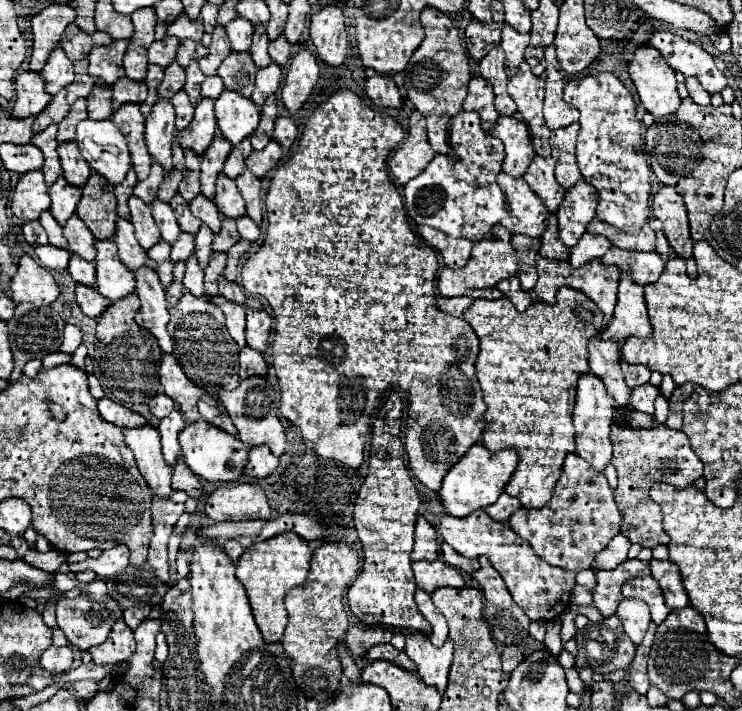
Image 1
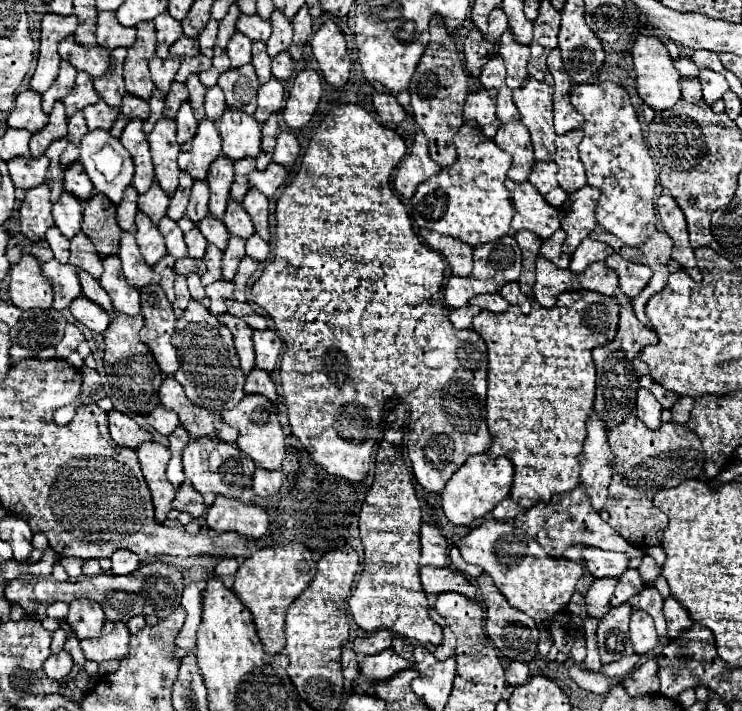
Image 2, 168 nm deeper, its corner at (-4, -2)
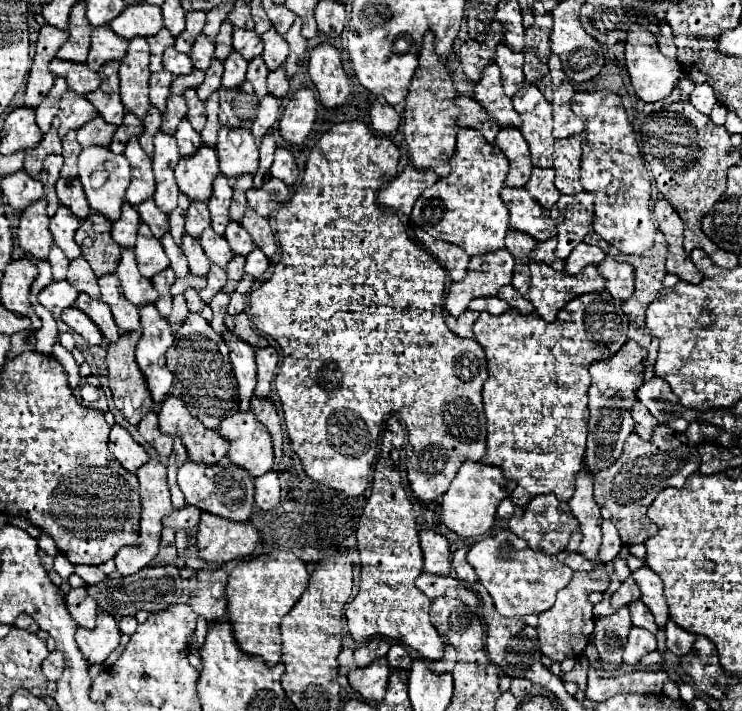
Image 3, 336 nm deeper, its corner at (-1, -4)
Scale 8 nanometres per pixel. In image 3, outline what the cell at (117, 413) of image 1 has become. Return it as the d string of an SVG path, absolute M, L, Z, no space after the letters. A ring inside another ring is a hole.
M114 425L110 431L110 441L108 441L108 449L114 453L116 461L126 469L136 473L138 467L146 465L146 461L150 461L150 455L132 439L132 435L122 429L120 425Z

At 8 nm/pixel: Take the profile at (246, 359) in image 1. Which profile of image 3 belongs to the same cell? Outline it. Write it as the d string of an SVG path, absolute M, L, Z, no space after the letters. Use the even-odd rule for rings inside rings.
M254 397L252 403L250 403L250 411L254 411L256 419L270 431L272 443L274 443L274 457L276 457L274 471L280 471L280 459L282 459L282 425L280 425L280 417L276 413L276 407L268 399Z

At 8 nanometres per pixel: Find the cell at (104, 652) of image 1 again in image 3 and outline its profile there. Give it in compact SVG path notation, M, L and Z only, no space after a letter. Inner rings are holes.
M100 611L94 629L78 627L78 649L88 663L104 663L104 659L118 647L120 629L110 613Z

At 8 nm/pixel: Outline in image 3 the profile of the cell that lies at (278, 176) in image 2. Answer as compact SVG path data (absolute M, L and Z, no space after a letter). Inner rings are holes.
M270 177L260 189L248 189L246 199L250 209L268 219L280 207L280 203L286 203L290 199L290 189L282 181Z

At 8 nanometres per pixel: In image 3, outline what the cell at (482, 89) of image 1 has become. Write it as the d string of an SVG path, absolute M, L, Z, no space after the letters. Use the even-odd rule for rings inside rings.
M456 97L454 103L460 109L460 115L456 119L458 127L476 129L476 131L480 131L486 137L488 143L494 143L494 137L500 131L500 125L496 123L496 119L488 111L484 111L484 107L480 107L476 99Z

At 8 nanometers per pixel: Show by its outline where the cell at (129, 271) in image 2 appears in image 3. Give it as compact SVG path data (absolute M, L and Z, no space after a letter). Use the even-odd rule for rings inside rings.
M122 249L122 259L118 263L116 275L118 275L120 283L122 283L124 297L132 305L142 307L146 303L156 303L158 301L158 291L154 289L154 285L152 285L150 279L146 279L146 277L140 275L132 249Z

